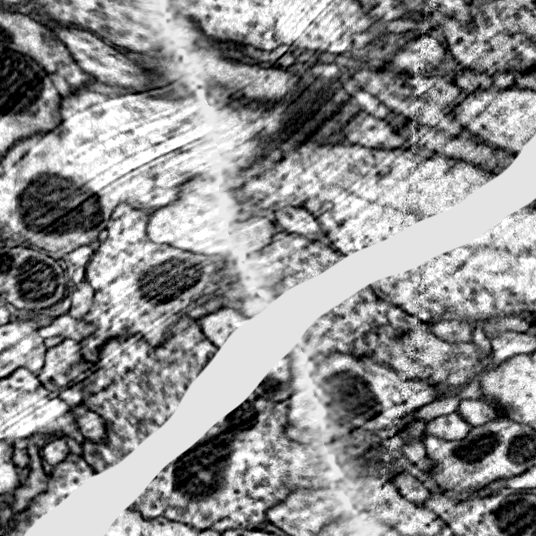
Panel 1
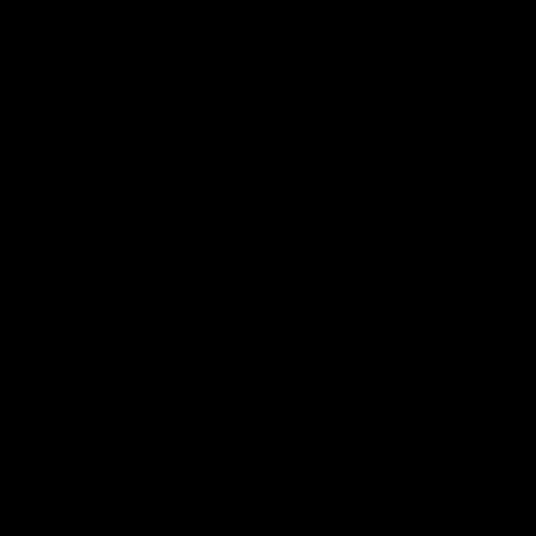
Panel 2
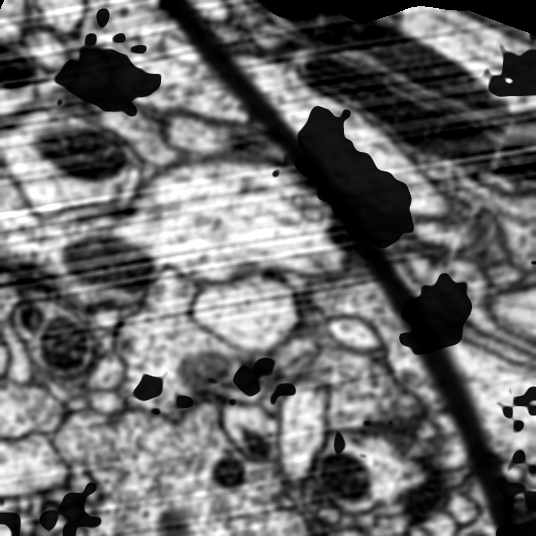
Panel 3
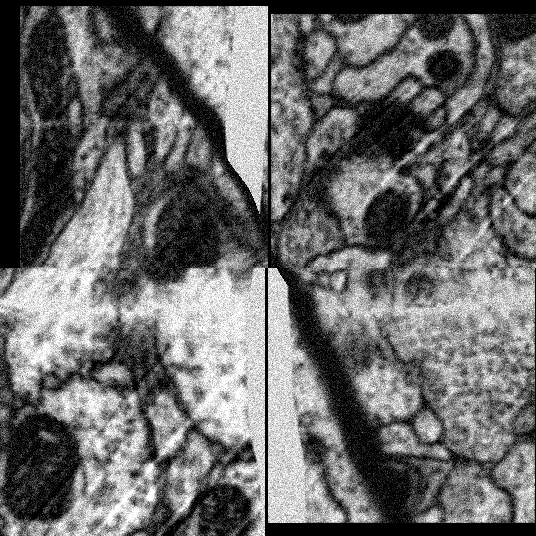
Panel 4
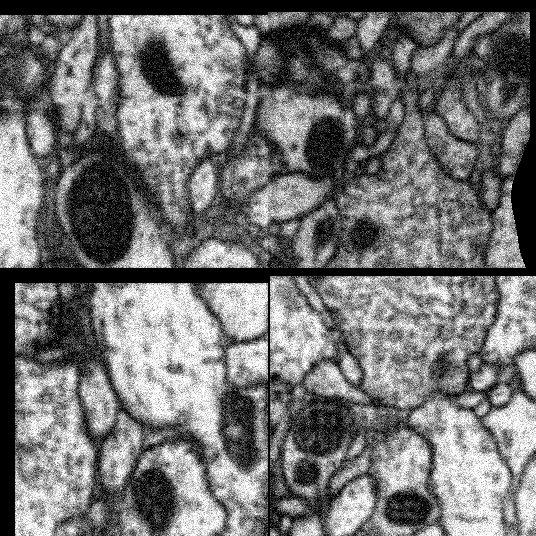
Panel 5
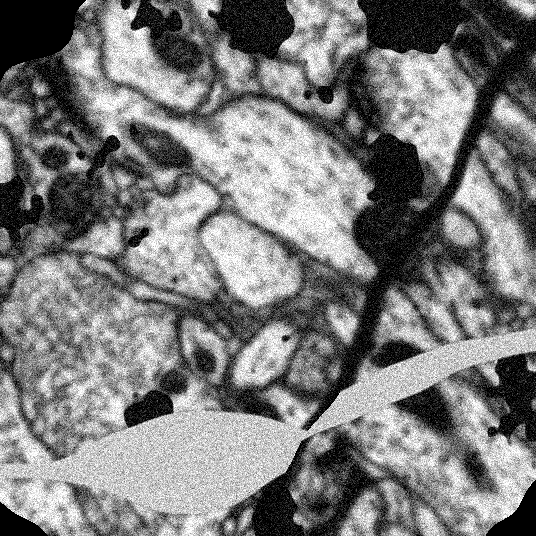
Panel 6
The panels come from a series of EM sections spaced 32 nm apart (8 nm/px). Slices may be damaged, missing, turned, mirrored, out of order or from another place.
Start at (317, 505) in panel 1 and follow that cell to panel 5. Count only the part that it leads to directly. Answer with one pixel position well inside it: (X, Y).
(458, 157)

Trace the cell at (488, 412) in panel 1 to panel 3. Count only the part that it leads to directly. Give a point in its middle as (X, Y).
(462, 512)

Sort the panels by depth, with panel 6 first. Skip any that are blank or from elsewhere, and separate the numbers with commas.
6, 5, 4, 3, 1

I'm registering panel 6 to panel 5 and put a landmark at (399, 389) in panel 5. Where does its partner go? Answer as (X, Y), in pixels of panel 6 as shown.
(43, 276)

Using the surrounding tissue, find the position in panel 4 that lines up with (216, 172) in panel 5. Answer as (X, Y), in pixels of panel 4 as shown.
(275, 238)

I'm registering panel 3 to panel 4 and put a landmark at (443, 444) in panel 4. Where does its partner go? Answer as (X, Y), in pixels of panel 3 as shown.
(88, 407)

